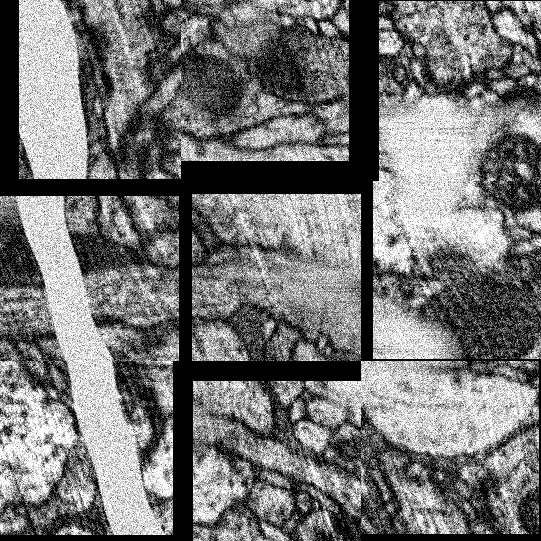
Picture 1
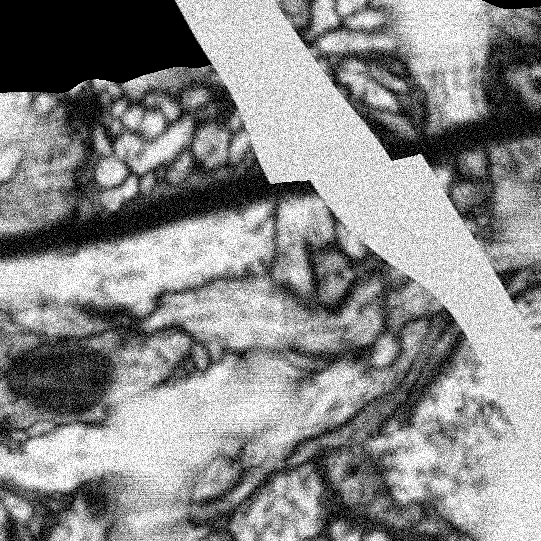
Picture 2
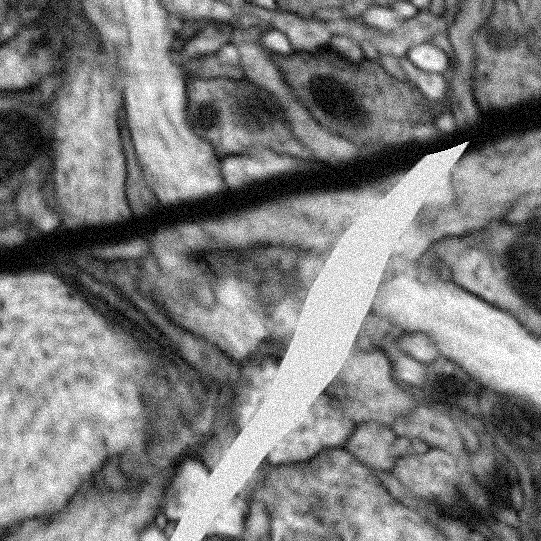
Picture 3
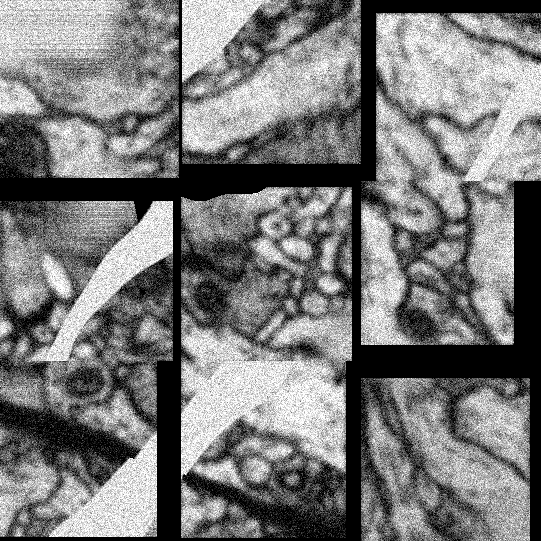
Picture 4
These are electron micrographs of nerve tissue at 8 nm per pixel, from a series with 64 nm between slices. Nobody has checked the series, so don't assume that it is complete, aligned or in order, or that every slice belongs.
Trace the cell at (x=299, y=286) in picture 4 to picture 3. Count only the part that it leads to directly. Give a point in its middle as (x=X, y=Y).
(x=433, y=86)

